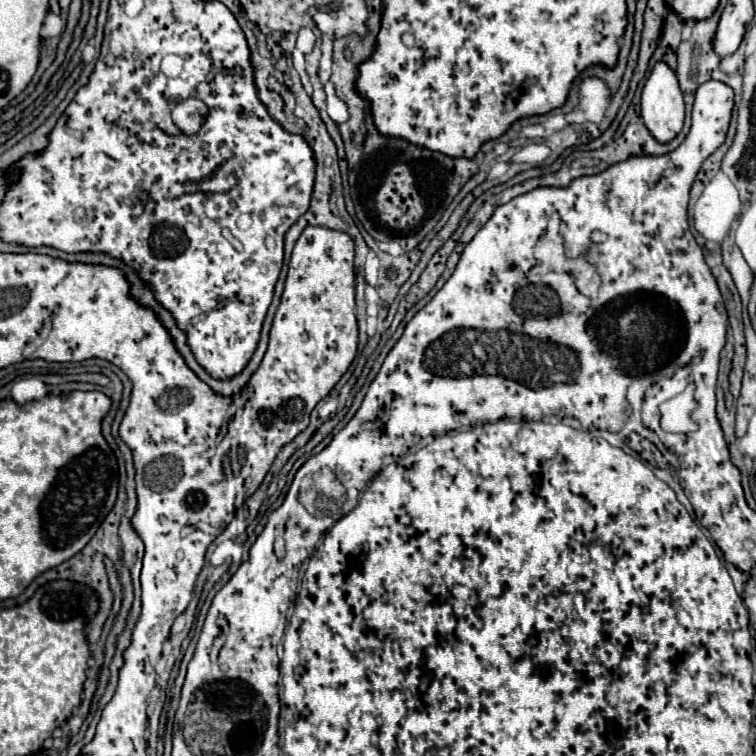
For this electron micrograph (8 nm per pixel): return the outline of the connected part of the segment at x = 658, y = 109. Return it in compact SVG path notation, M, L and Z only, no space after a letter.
M657 62L641 90L641 116L659 142L673 140L683 128L683 92L675 72Z

